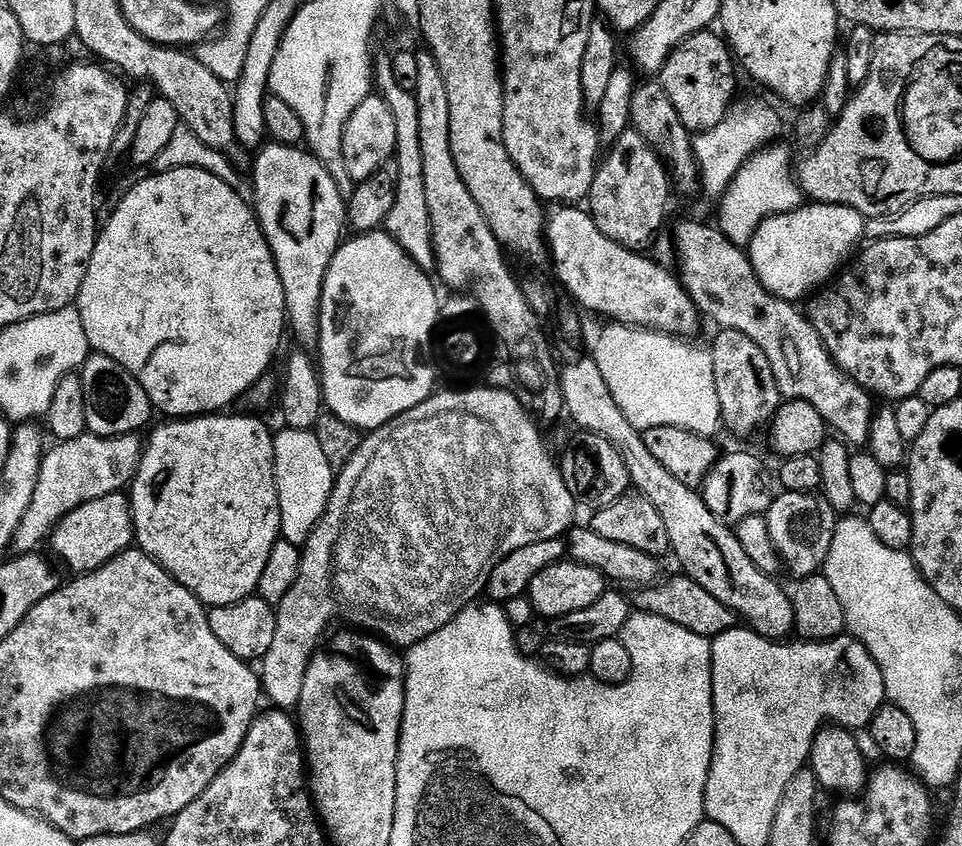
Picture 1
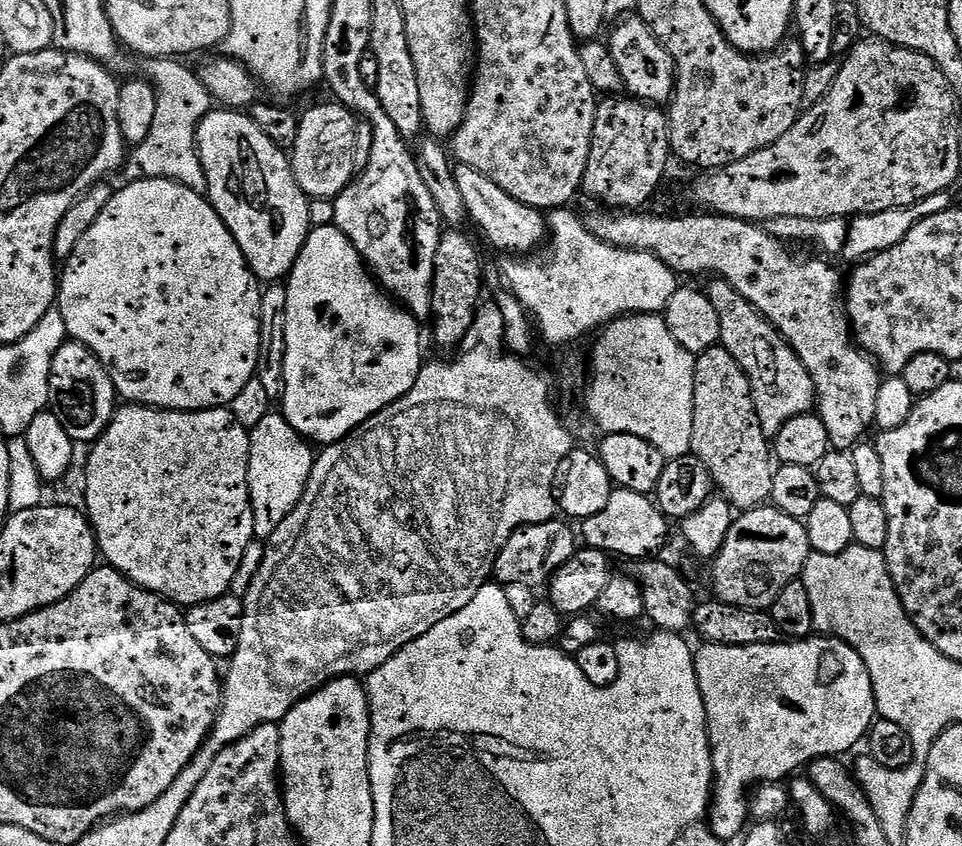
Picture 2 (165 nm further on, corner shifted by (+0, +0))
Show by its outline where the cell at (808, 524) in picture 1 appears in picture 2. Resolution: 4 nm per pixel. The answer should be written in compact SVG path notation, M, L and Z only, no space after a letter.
M761 506L741 511L733 519L729 528L728 537L715 559L712 566L712 588L715 599L739 608L754 608L757 610L771 609L772 604L795 580L804 575L804 567L809 556L813 553L808 537L808 526L803 519L796 519L790 514L773 506Z

